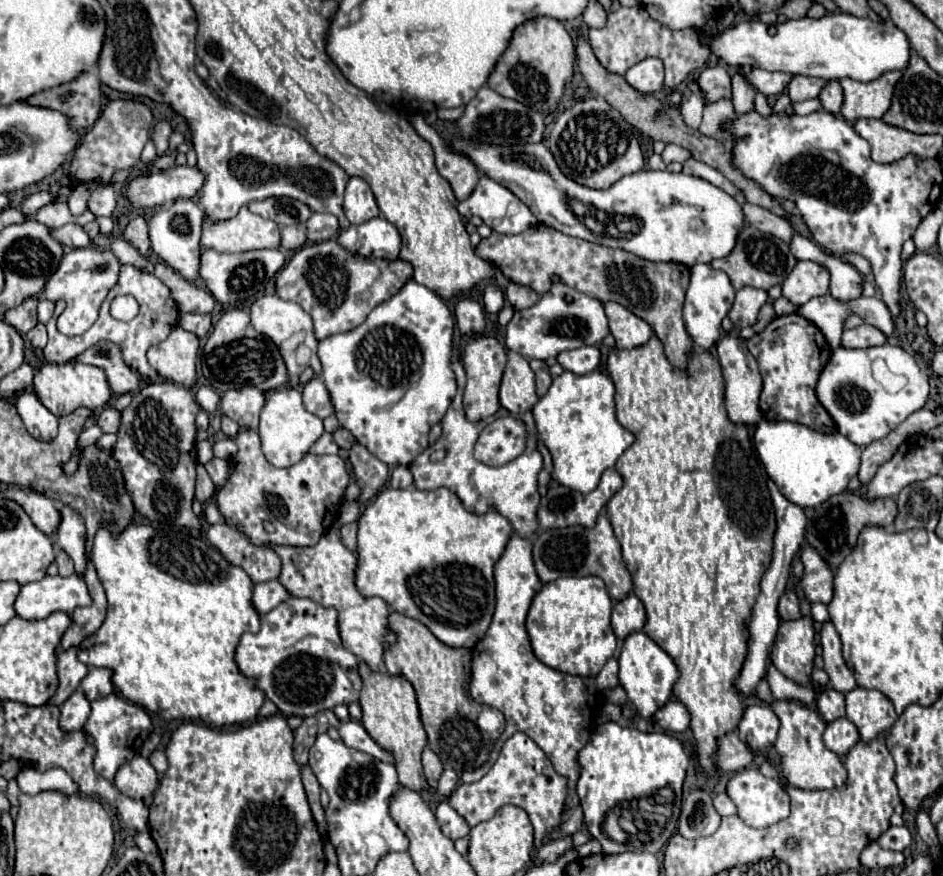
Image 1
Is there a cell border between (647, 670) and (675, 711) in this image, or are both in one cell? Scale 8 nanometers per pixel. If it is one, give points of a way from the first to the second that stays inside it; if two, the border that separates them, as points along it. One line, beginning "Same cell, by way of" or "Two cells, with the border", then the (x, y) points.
Two cells, with the border (650, 720), (652, 715), (671, 700), (672, 697)

